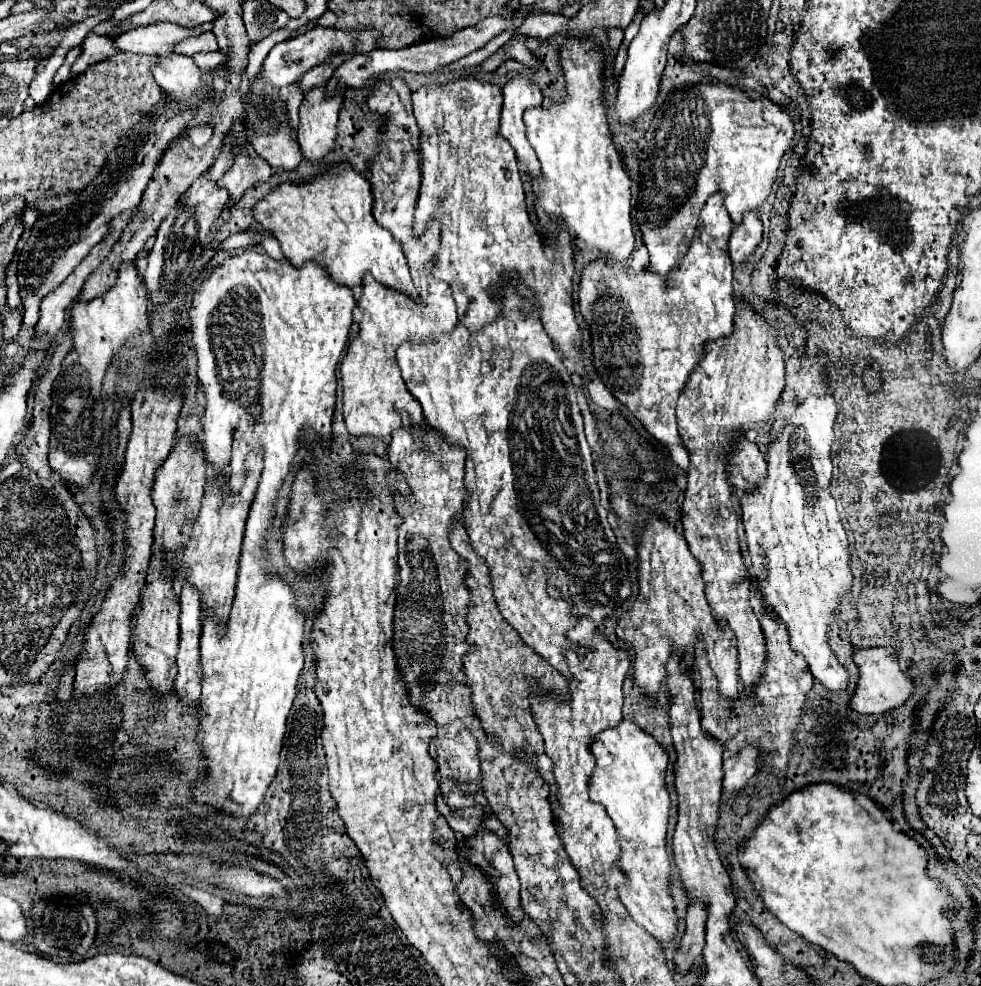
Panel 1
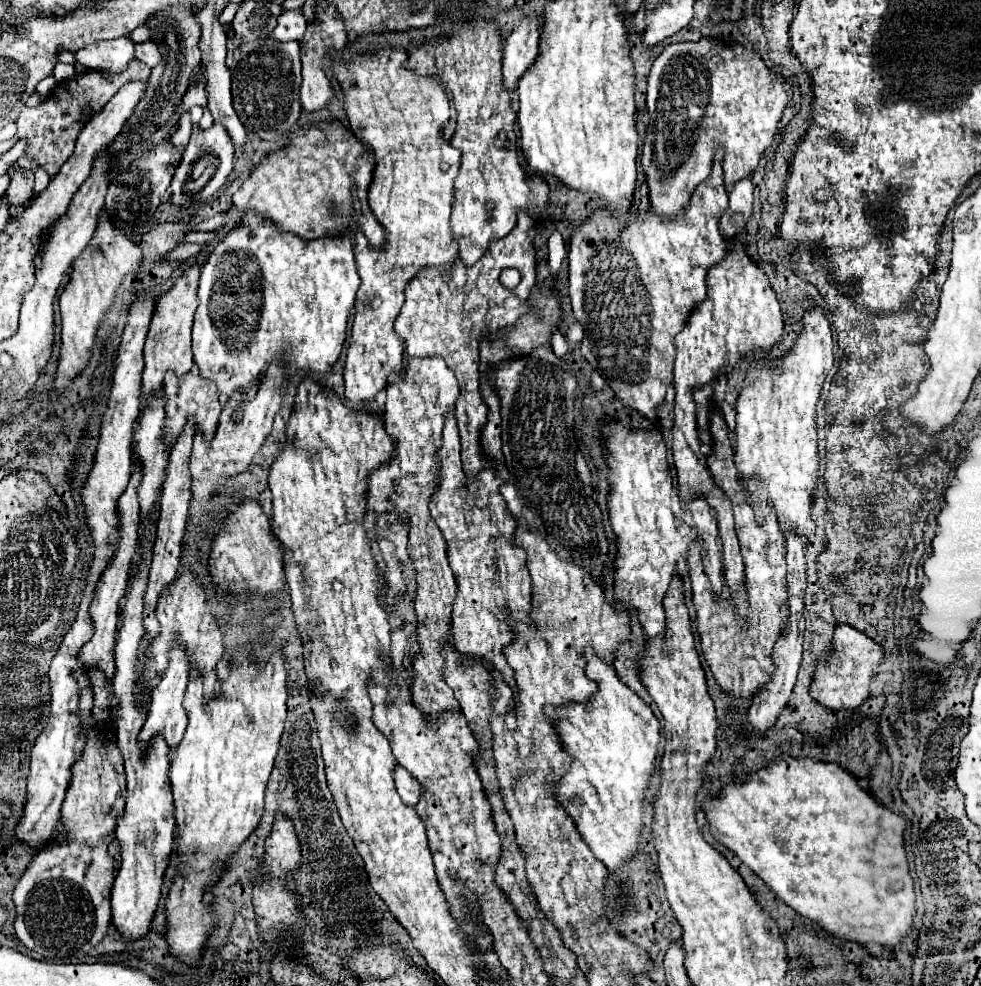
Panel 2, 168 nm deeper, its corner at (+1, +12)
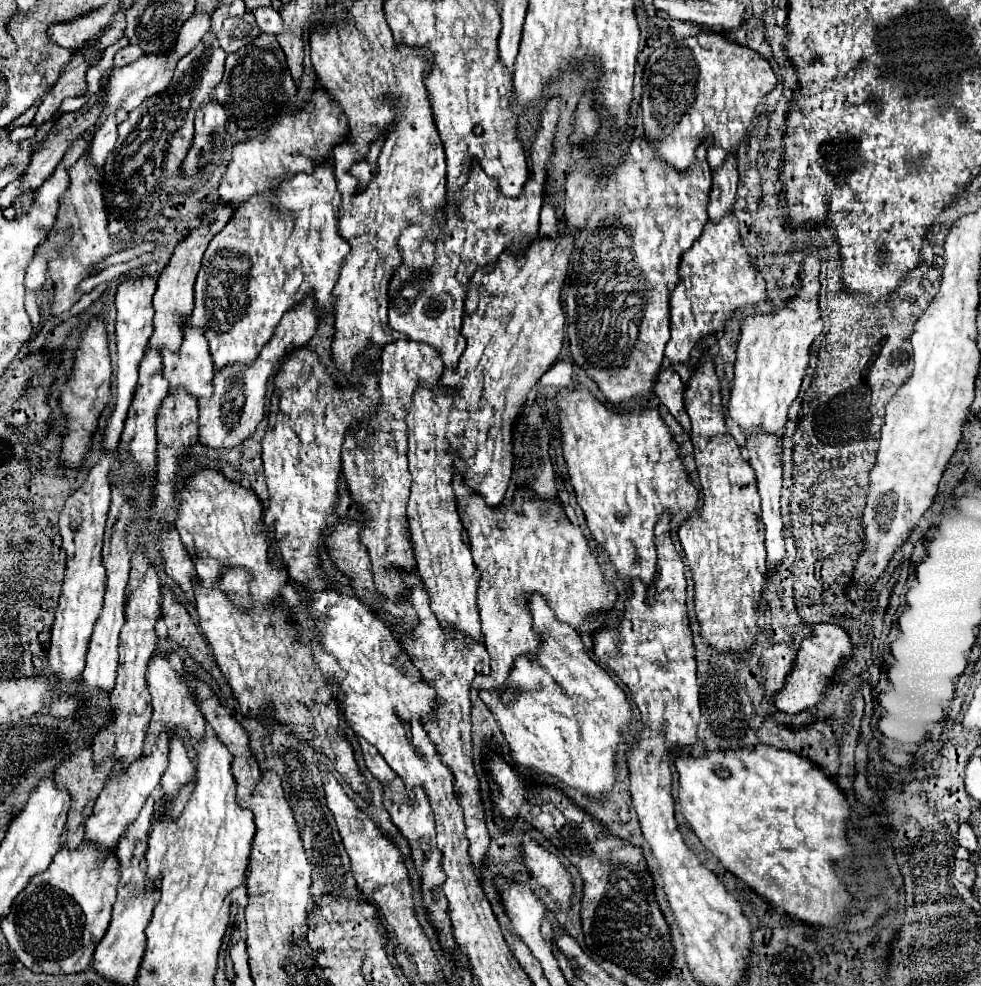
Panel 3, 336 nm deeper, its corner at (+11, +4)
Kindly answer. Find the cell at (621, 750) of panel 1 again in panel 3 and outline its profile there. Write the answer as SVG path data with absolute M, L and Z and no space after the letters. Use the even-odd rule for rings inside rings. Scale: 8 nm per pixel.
M532 594L532 598L528 600L528 608L532 612L536 638L540 638L540 650L536 650L536 654L522 654L520 658L516 658L516 664L512 666L512 676L508 676L508 682L500 686L502 690L516 690L518 696L514 696L510 702L500 702L500 690L496 688L478 690L478 694L498 720L502 734L510 744L510 756L514 762L528 766L536 772L552 774L560 778L560 782L564 782L566 786L576 786L594 800L604 798L614 784L616 746L622 736L620 728L624 728L632 720L630 704L622 688L610 678L610 674L590 660L578 632L572 626L558 622L550 606L544 602L544 598L540 598L540 594Z

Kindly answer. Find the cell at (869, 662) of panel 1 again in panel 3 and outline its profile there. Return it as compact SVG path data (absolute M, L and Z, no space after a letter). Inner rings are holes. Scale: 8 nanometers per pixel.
M816 624L812 626L812 634L800 642L800 650L796 662L792 666L792 674L788 674L788 682L780 694L774 694L774 704L786 714L798 714L820 700L820 692L828 686L830 678L842 664L852 656L850 636L836 624Z

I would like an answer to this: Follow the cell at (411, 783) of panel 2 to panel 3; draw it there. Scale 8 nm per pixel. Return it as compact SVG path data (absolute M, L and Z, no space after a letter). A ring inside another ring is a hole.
M358 738L358 742L360 742L360 746L362 746L362 754L364 754L364 760L366 760L368 770L370 770L382 784L388 782L388 780L392 780L392 778L394 778L394 772L392 772L392 768L384 762L384 758L380 756L380 752L378 752L372 744L364 742L364 738Z

